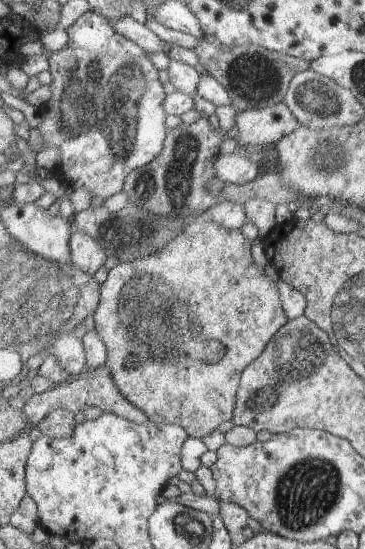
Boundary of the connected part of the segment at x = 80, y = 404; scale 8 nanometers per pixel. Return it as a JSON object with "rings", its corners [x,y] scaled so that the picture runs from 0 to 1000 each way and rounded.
{"rings":[[[296,667],[271,668],[266,674],[233,674],[214,687],[189,692],[184,698],[151,703],[121,716],[101,714],[93,721],[79,723],[63,741],[82,778],[99,778],[140,750],[173,745],[200,754],[211,750],[236,750],[247,743],[279,743],[288,752],[310,752],[375,772],[405,770],[414,763],[400,756],[395,747],[373,741],[359,730],[342,725],[312,692],[307,676]]]}

